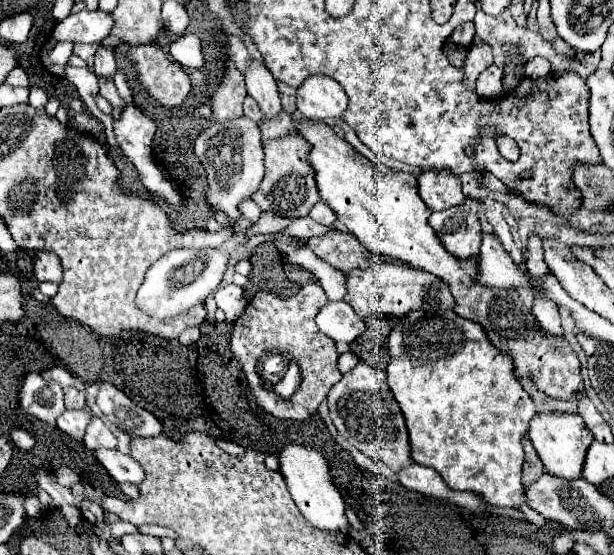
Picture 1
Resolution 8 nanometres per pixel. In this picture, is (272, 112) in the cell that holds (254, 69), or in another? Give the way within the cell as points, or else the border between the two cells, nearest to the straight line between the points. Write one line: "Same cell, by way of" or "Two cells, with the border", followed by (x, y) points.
Same cell, by way of (275, 107)

